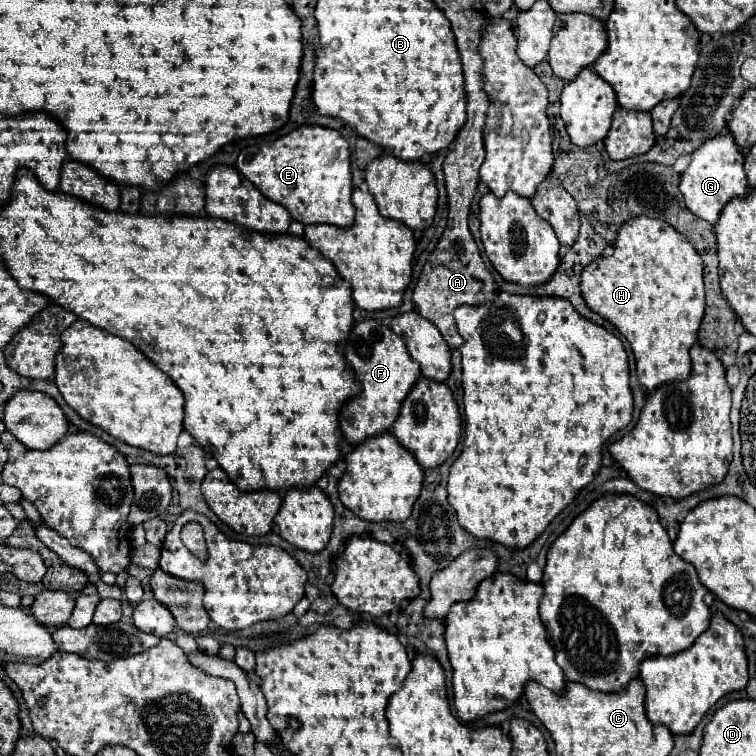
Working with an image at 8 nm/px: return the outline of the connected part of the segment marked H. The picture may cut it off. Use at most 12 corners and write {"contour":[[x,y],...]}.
{"contour":[[636,216],[582,270],[582,296],[630,342],[640,384],[690,376],[704,264]]}

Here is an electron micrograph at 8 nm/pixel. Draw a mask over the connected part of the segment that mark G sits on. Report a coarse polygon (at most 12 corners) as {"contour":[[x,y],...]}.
{"contour":[[730,132],[692,152],[680,176],[688,210],[716,224],[746,196],[744,156]]}

